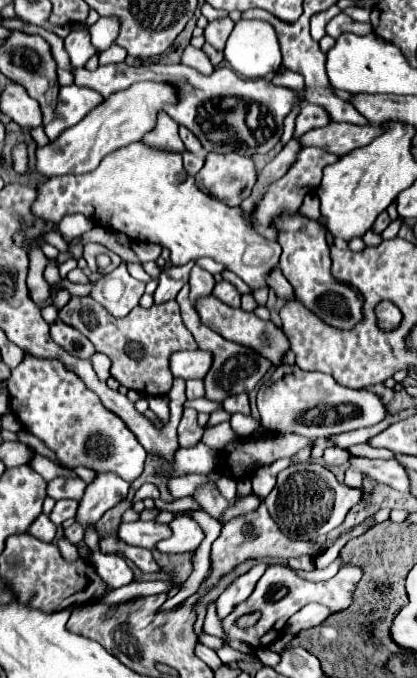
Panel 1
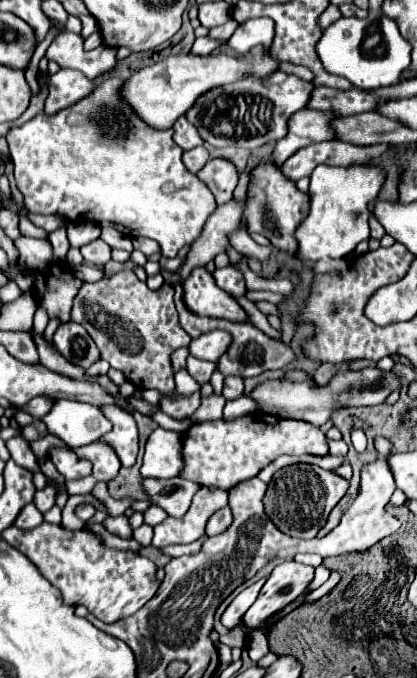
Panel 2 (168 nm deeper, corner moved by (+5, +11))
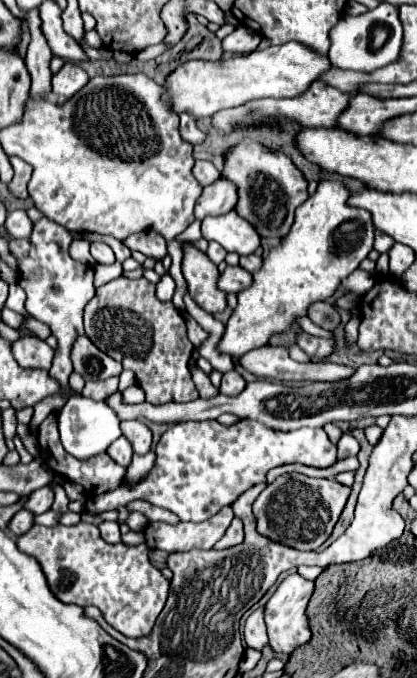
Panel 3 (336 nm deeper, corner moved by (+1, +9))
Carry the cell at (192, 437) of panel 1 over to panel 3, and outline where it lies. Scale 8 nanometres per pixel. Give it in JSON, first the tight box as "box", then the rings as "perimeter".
{"box":[84,276,198,404],"perimeter":[[[122,276],[100,286],[96,290],[96,296],[84,308],[84,328],[92,344],[96,344],[108,356],[118,354],[122,358],[122,366],[136,374],[138,386],[146,394],[146,402],[166,404],[166,402],[192,402],[198,398],[198,390],[190,374],[190,358],[194,352],[194,344],[188,340],[186,322],[172,302],[160,302],[156,298],[156,286],[146,278],[130,280]]]}

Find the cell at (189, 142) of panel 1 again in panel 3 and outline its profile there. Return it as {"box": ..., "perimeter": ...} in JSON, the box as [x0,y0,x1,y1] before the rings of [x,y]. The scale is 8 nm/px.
{"box":[180,114,204,144],"perimeter":[[[180,114],[180,136],[192,144],[204,142],[204,132],[196,126],[196,120],[190,114]]]}

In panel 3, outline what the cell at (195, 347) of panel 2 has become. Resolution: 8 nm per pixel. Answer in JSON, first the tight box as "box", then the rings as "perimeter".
{"box":[220,180,374,356],"perimeter":[[[322,180],[316,194],[310,196],[298,210],[292,230],[282,238],[280,246],[270,250],[262,260],[262,268],[252,274],[254,284],[242,292],[238,292],[238,306],[234,308],[226,332],[220,342],[220,350],[230,356],[244,356],[250,350],[262,348],[270,344],[272,336],[284,334],[294,328],[296,318],[308,316],[308,308],[314,302],[324,302],[342,286],[342,282],[360,266],[360,262],[368,256],[374,244],[374,224],[370,222],[370,214],[366,210],[350,208],[346,204],[350,192],[338,180]]]}

